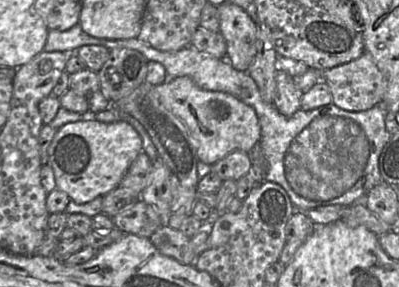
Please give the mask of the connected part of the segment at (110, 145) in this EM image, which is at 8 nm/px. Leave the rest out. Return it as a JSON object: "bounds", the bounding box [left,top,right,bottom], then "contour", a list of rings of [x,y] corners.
{"bounds":[48,115,143,204],"contour":[[[89,115],[83,120],[60,127],[48,147],[48,164],[54,171],[56,189],[66,193],[77,204],[85,204],[119,186],[133,161],[143,152],[143,143],[138,132],[126,121],[104,123]]]}

